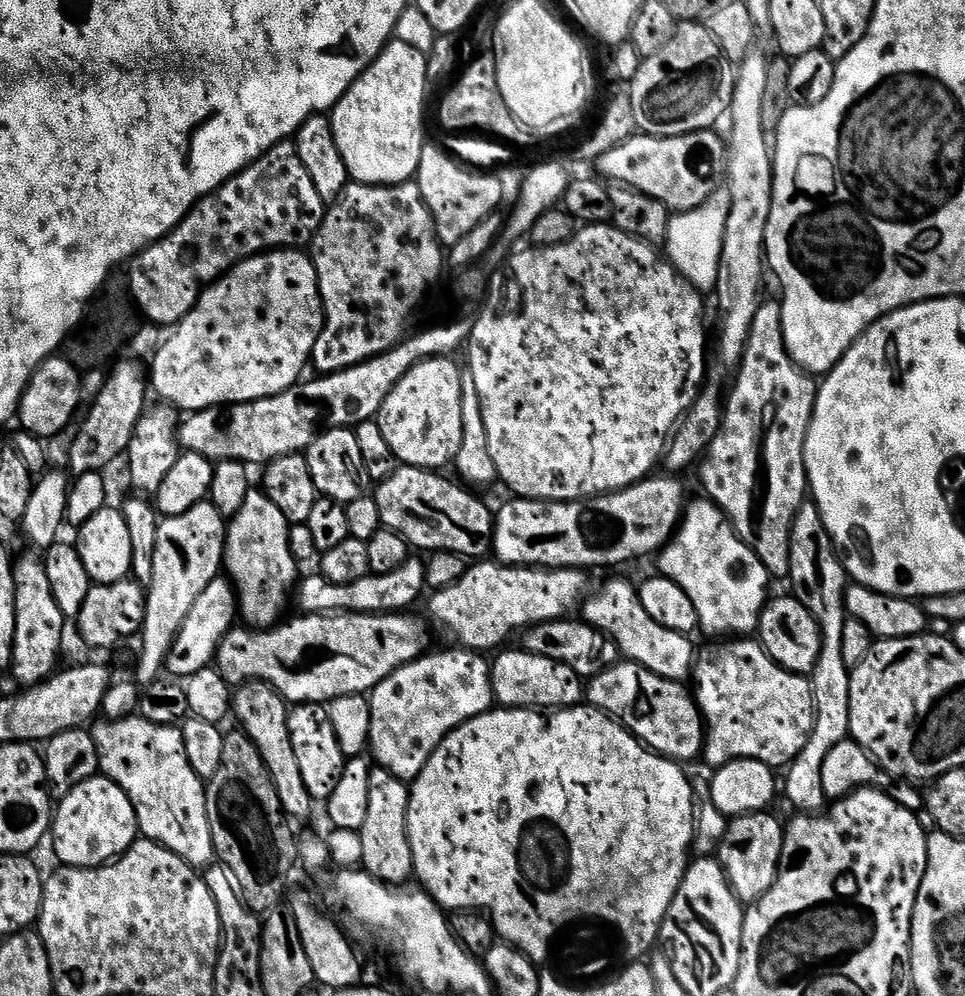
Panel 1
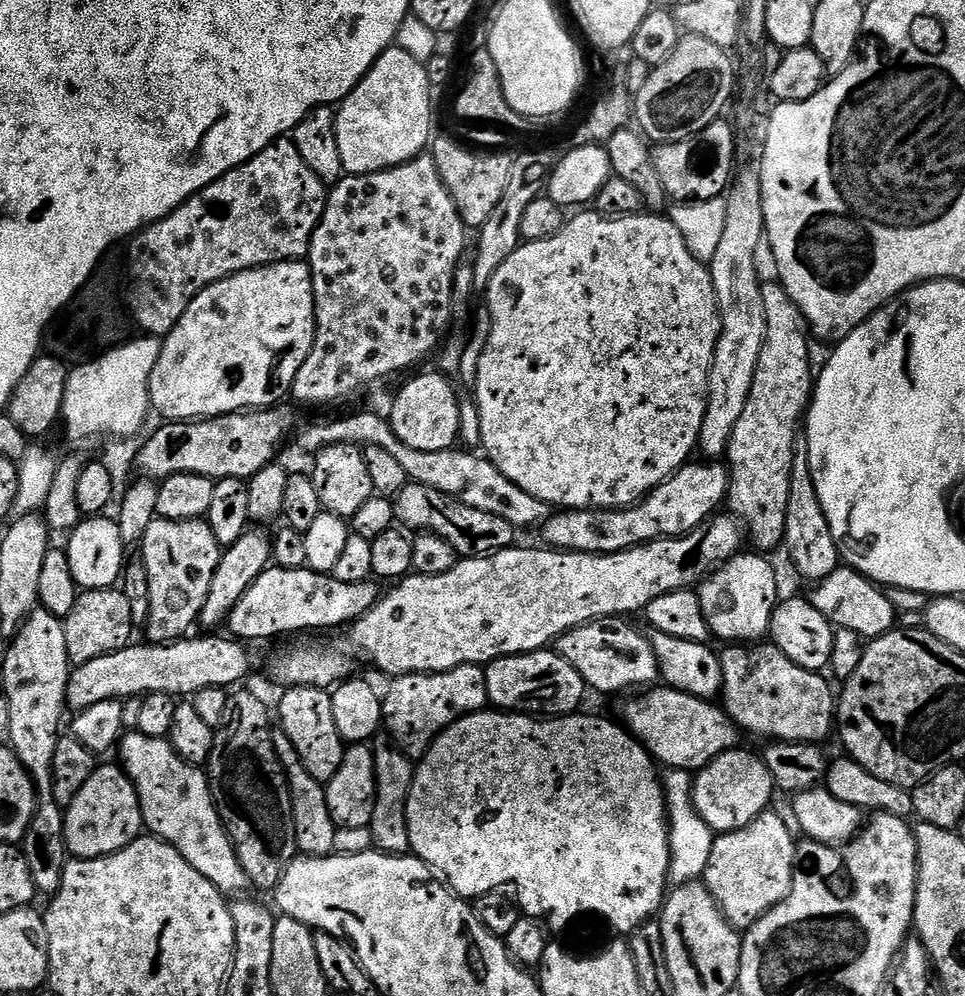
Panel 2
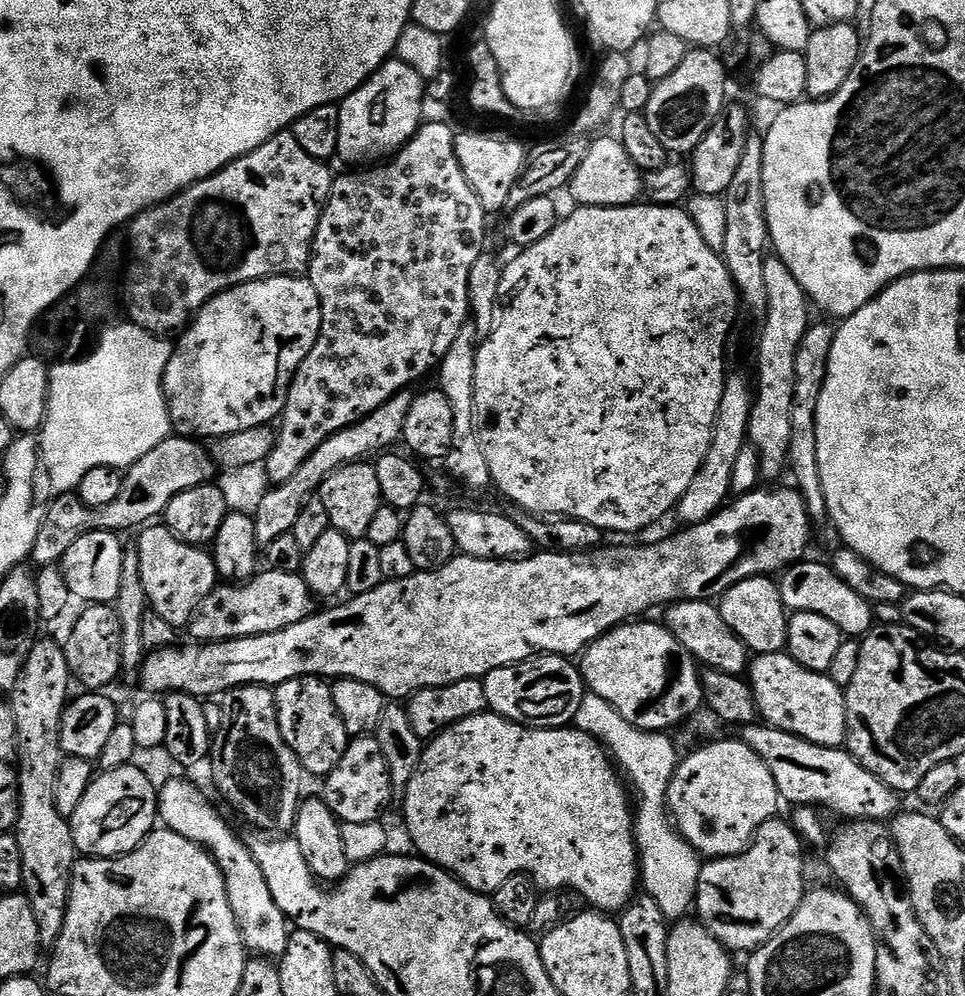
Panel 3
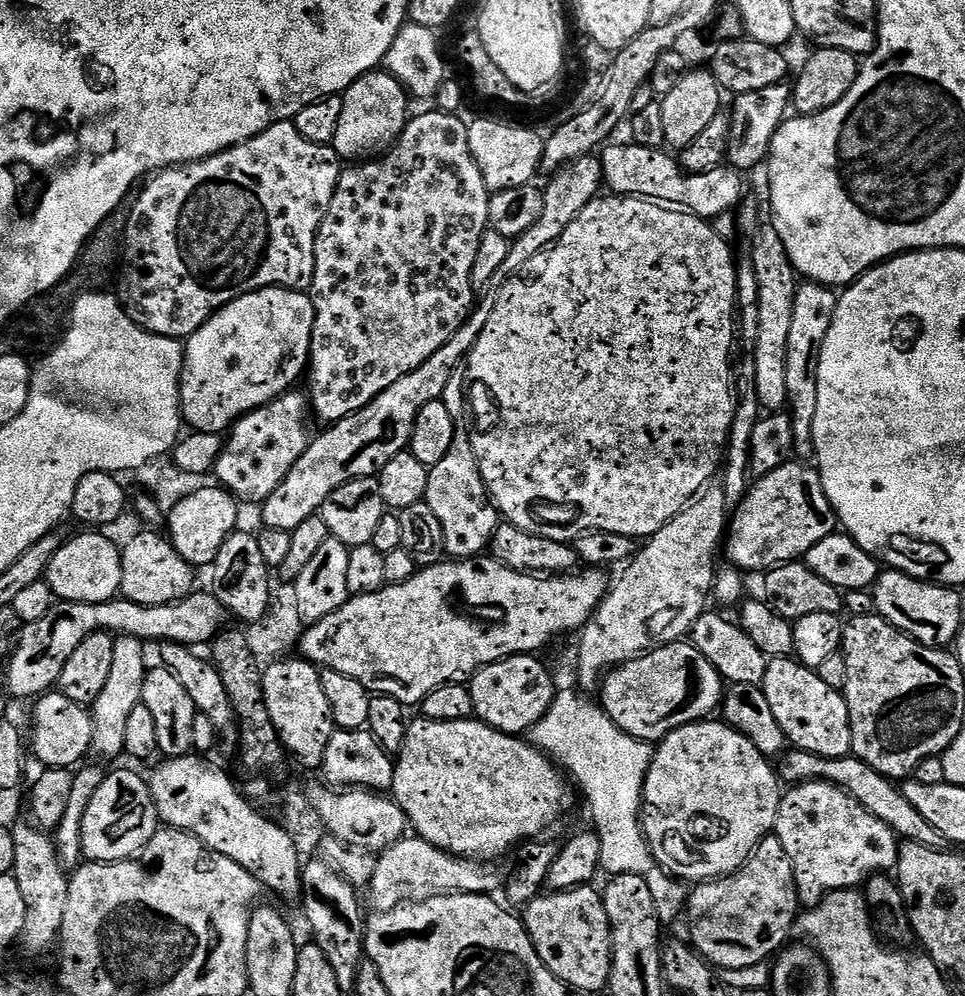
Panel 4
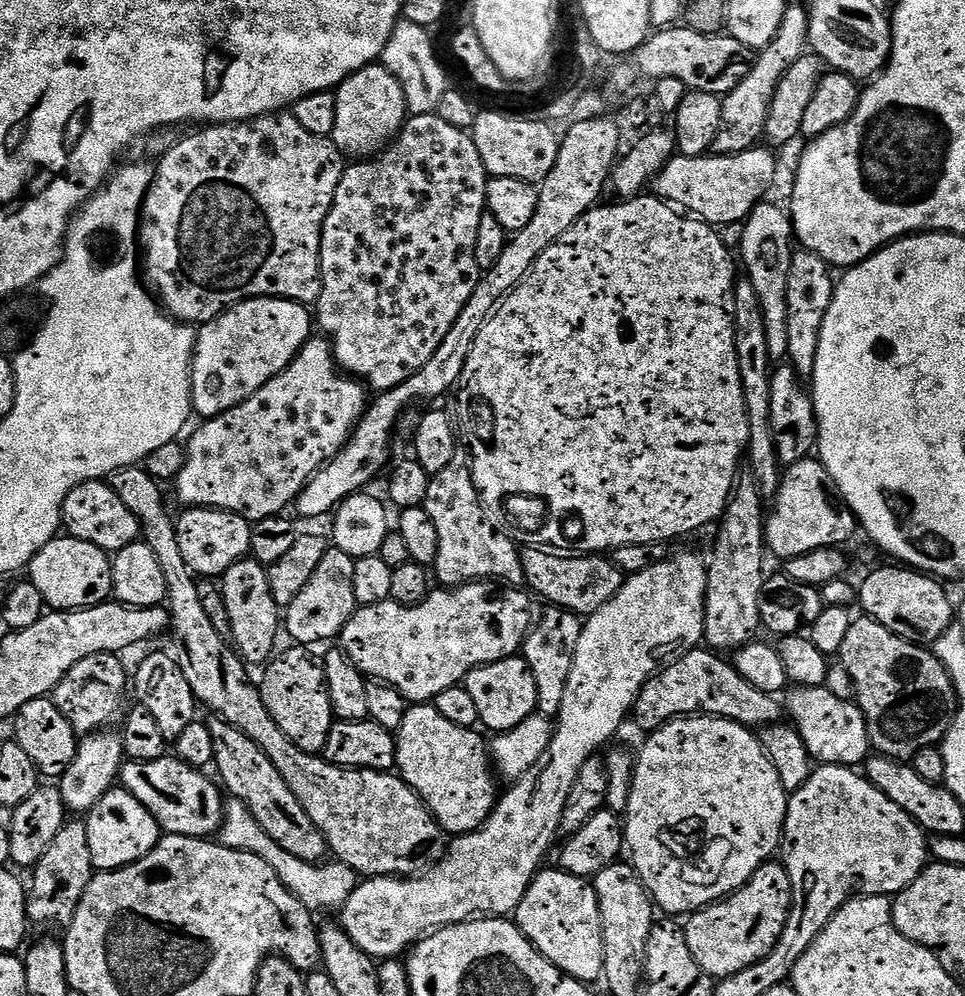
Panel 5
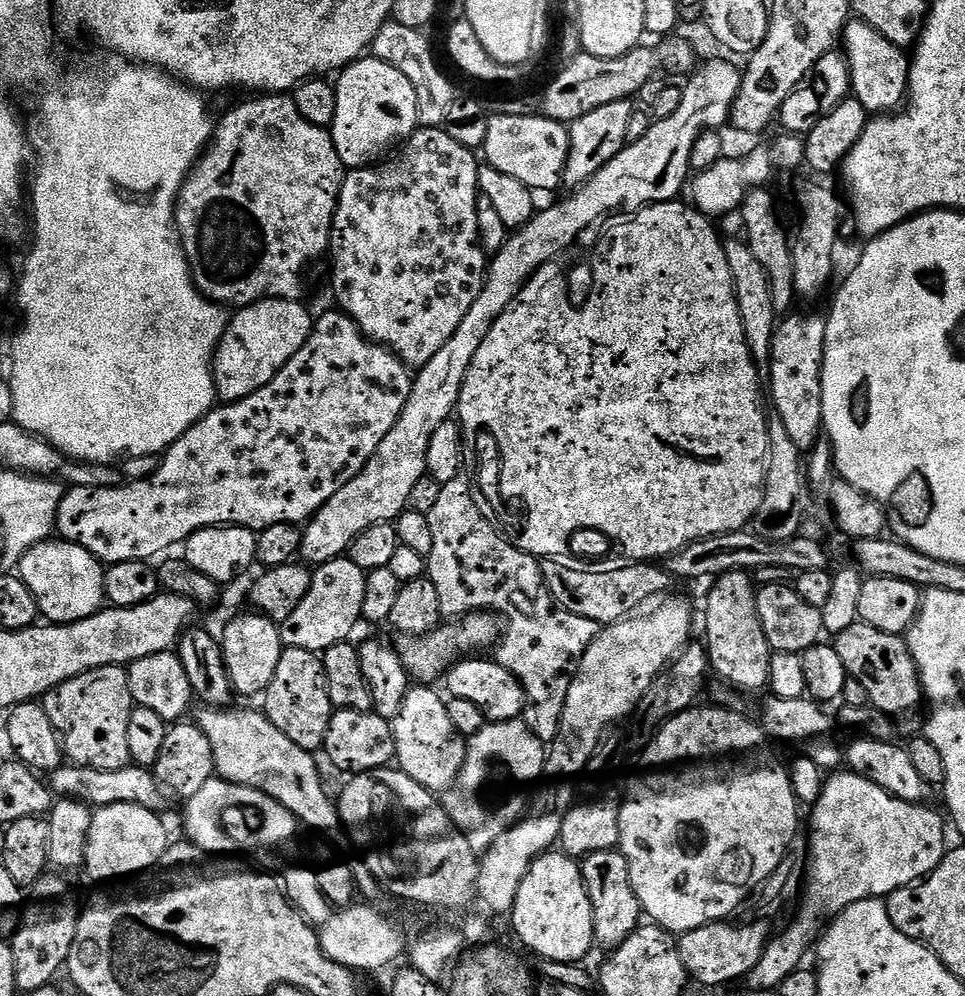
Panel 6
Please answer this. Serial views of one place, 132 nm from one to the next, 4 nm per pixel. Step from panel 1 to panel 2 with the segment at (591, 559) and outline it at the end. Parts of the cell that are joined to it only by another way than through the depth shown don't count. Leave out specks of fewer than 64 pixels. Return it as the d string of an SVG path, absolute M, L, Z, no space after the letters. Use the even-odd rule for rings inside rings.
M689 462L629 508L578 508L560 510L539 525L545 545L566 552L614 554L655 540L685 536L703 524L728 499L730 473L723 463ZM716 508L716 509L715 509Z

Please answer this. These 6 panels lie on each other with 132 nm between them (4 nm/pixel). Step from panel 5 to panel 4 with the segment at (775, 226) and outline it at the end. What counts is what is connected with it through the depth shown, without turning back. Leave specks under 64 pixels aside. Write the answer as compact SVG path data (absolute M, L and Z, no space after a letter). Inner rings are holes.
M770 226L761 227L756 238L752 246L750 263L754 268L754 274L757 275L757 282L760 284L757 292L758 307L754 312L760 319L760 325L756 328L756 344L754 343L758 398L761 409L780 410L788 402L786 342L790 342L790 322L794 314L798 273L786 254L786 246L782 246L782 238L778 238L778 230Z

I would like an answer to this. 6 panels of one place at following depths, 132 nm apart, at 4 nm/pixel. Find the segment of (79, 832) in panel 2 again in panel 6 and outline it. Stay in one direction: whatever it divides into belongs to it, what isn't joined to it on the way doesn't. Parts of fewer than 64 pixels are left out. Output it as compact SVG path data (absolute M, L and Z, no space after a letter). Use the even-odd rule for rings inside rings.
M106 804L97 807L88 827L88 841L83 867L96 880L116 880L119 876L132 878L144 874L159 864L168 849L170 837L161 817L137 804Z

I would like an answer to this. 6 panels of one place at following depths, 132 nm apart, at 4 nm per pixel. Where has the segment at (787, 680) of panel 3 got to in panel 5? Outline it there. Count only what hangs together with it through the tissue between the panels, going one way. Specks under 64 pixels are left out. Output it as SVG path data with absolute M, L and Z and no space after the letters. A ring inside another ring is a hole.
M796 686L787 693L787 696L786 712L787 715L788 712L792 715L790 723L802 738L802 742L806 742L806 750L817 765L860 766L867 761L873 747L868 737L866 718L862 714L859 704L830 694L830 690L826 687L802 688Z

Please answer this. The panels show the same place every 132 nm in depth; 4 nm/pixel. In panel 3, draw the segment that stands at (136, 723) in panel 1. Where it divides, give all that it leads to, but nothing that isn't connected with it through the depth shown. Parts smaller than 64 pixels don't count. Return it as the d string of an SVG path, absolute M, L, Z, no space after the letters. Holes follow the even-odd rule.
M172 780L165 788L159 789L158 816L163 827L174 834L182 834L182 838L190 838L190 842L202 846L214 858L226 882L230 910L245 949L256 958L283 956L288 945L290 922L282 910L278 910L278 902L274 902L274 894L270 894L270 886L266 886L266 878L262 878L254 854L243 839L236 837L235 830L224 821L223 814L190 781Z

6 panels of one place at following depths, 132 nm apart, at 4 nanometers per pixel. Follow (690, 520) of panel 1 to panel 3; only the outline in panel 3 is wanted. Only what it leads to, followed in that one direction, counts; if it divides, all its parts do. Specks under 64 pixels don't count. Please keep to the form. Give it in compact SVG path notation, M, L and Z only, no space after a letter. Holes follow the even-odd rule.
M771 575L755 576L738 582L719 597L718 607L726 626L738 634L740 641L756 654L774 654L788 647L788 618L779 583Z

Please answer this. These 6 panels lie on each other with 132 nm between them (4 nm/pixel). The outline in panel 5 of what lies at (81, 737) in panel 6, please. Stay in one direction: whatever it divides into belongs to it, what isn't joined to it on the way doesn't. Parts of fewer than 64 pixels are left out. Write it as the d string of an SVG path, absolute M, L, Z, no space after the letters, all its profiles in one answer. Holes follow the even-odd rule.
M103 652L102 654L90 654L90 658L82 658L62 682L52 691L51 700L62 710L66 716L66 722L74 726L78 734L99 732L107 729L108 724L121 711L120 699L124 696L124 687L129 687L130 676L124 673L124 664L119 655L114 652Z

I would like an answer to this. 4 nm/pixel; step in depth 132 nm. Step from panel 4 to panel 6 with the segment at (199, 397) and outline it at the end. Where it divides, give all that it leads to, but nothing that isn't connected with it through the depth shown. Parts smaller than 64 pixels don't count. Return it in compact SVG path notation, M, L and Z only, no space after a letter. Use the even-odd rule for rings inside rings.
M256 298L240 306L245 308L238 309L236 316L234 312L212 358L212 381L215 384L216 395L221 401L241 400L243 396L254 394L254 390L266 386L266 382L270 382L285 362L307 342L314 320L311 315L308 317L308 312L302 305L300 300Z

